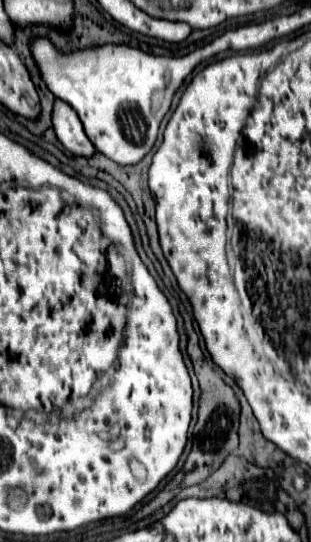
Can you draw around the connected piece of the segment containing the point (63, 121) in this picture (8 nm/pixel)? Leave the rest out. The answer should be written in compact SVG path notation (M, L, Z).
M54 100L52 126L54 126L54 132L56 132L58 140L62 142L62 146L66 150L70 150L72 154L92 156L96 152L96 148L92 146L92 142L88 140L88 136L82 130L82 122L80 122L76 110L72 110L72 106L68 106L64 100Z

